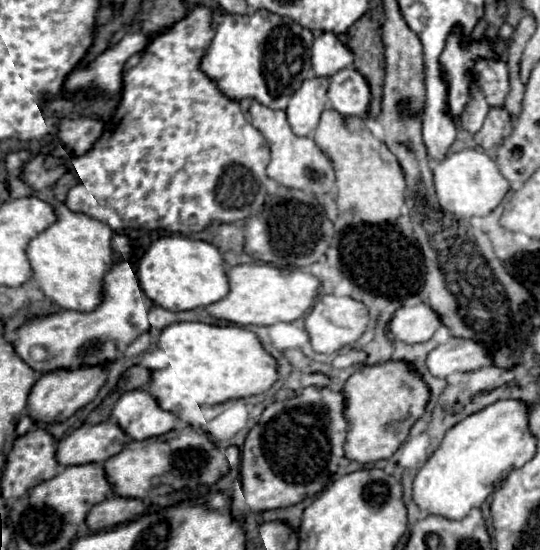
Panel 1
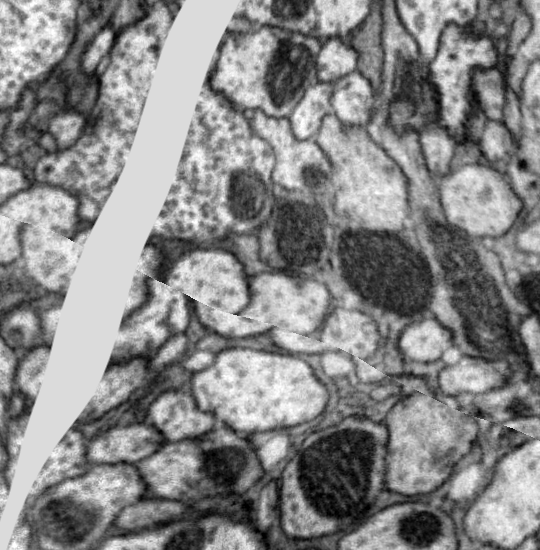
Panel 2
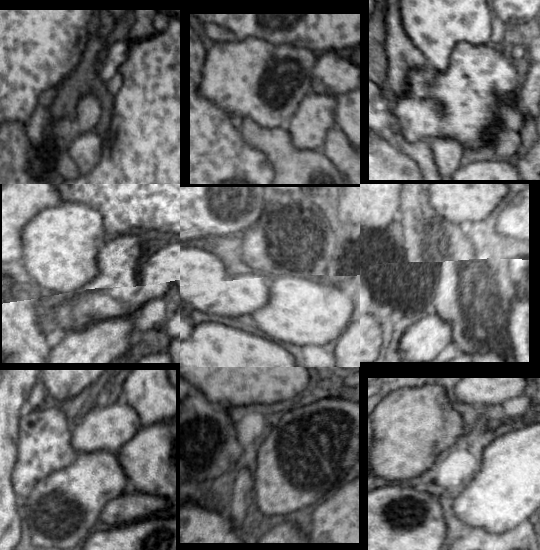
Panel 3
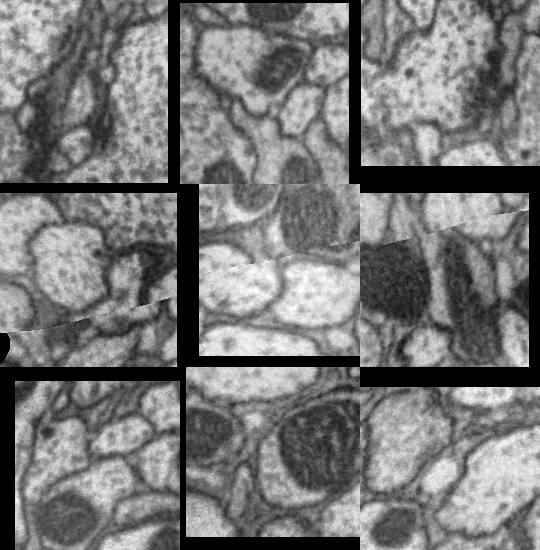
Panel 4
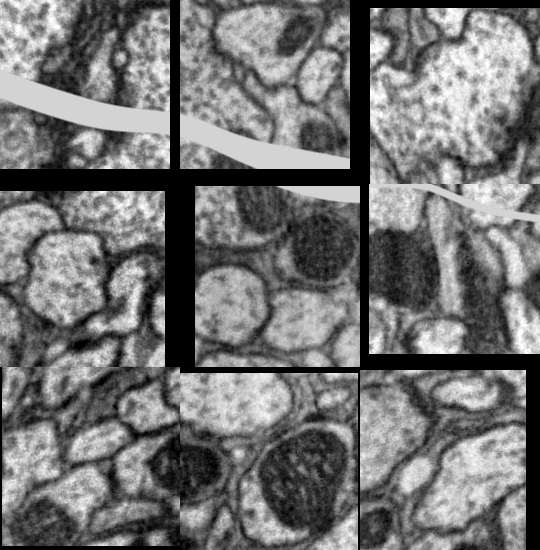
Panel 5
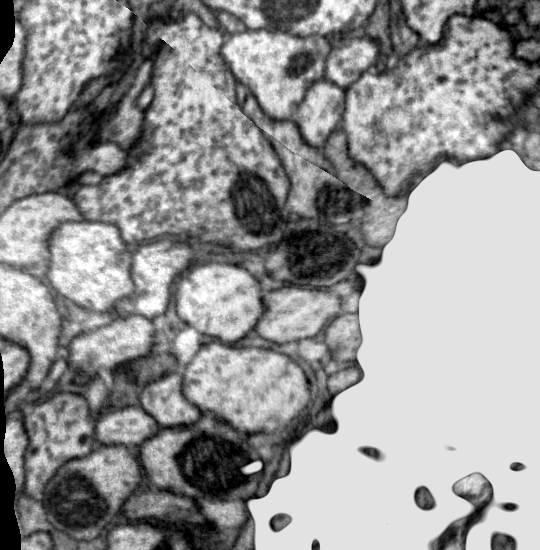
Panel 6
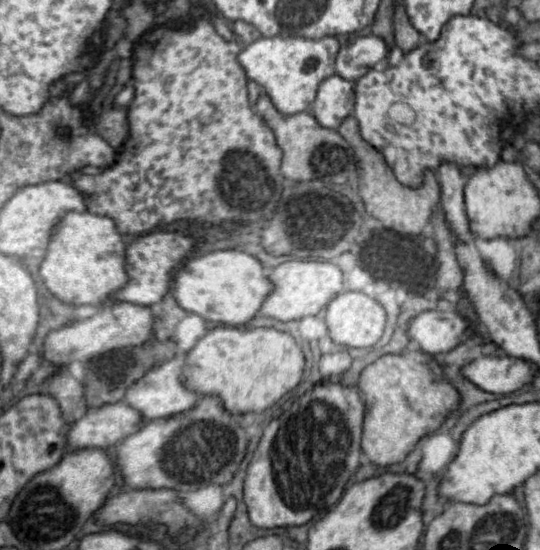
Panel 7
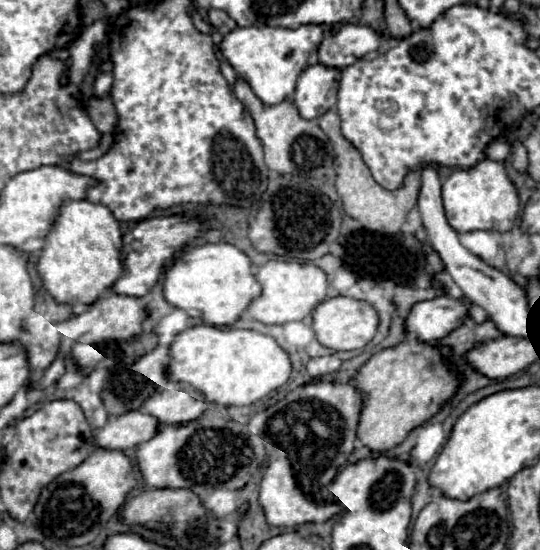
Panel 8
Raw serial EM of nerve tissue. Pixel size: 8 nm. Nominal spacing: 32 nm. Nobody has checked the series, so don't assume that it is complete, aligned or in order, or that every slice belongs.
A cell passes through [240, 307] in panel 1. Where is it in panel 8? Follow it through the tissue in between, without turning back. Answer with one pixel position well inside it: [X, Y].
[290, 291]

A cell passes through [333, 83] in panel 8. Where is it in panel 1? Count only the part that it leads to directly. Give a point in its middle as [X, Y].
[305, 108]

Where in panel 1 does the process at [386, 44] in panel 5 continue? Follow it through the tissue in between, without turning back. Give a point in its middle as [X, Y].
[329, 56]

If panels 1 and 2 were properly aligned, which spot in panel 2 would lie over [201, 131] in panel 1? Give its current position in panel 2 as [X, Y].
[213, 147]

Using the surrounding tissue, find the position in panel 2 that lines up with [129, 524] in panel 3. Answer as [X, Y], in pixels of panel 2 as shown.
[151, 529]

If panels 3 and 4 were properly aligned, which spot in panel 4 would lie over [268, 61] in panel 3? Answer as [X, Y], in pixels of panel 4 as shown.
[262, 48]

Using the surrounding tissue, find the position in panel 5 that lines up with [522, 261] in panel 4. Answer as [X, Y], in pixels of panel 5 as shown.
[531, 245]

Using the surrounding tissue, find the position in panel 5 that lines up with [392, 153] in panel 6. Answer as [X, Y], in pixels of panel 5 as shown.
[404, 143]

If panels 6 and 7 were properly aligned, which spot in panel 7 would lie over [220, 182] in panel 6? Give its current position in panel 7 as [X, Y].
[205, 173]

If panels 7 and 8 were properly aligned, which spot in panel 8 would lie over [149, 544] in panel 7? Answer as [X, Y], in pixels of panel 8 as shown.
[164, 545]

